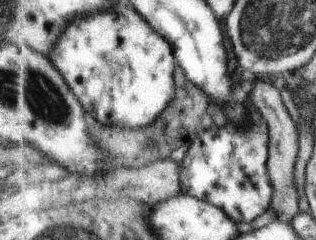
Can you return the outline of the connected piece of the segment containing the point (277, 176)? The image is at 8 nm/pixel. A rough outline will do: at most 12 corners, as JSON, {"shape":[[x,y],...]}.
{"shape":[[258,78],[249,94],[270,125],[272,207],[300,215],[300,131],[282,91]]}

